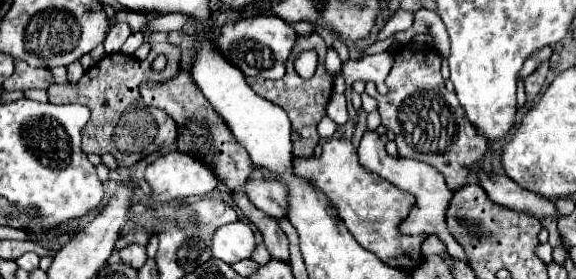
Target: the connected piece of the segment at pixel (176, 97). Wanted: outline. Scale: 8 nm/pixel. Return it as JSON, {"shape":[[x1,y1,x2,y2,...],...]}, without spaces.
{"shape":[[180,70,180,74,172,80,168,80,168,82,146,82,146,84,142,84,140,94,142,94,142,100,144,100,146,106,156,106,156,108,164,110,168,116,172,116,176,120,176,124,178,124,178,140,176,140,178,150,186,152,186,154,192,154,192,156,204,160,206,164,210,164,214,168,216,176,220,178,220,182,224,182,234,192,236,206,242,210,244,216,248,216,258,226,258,230,264,236,264,244,266,244,268,252,272,254,272,258,282,260,282,262,290,262,288,238,282,232,282,228,278,226,278,222,274,218,266,216,254,204,250,204,250,200,244,194,244,184,246,184,250,172,254,170,248,152,242,146,238,146,238,142,230,134,228,126,222,122,222,118,206,102,204,94,194,84,194,80,184,70]]}

